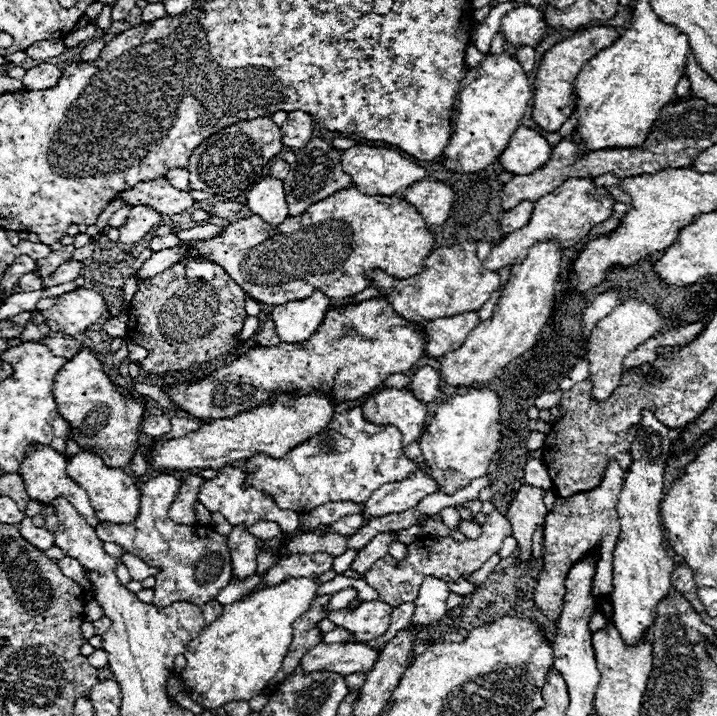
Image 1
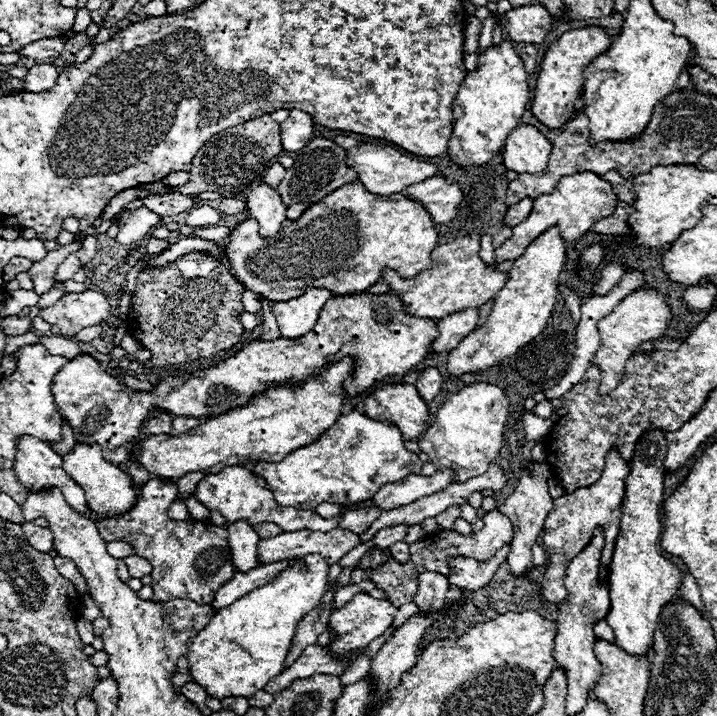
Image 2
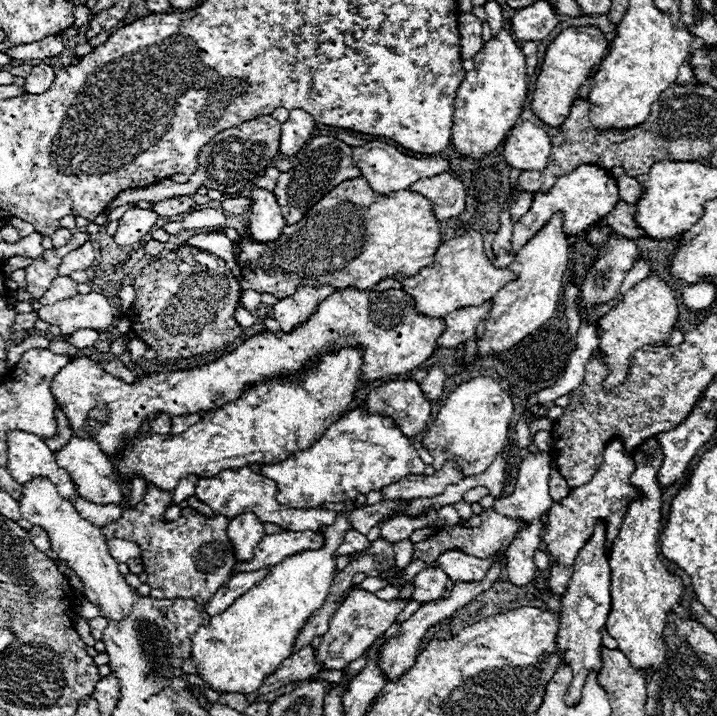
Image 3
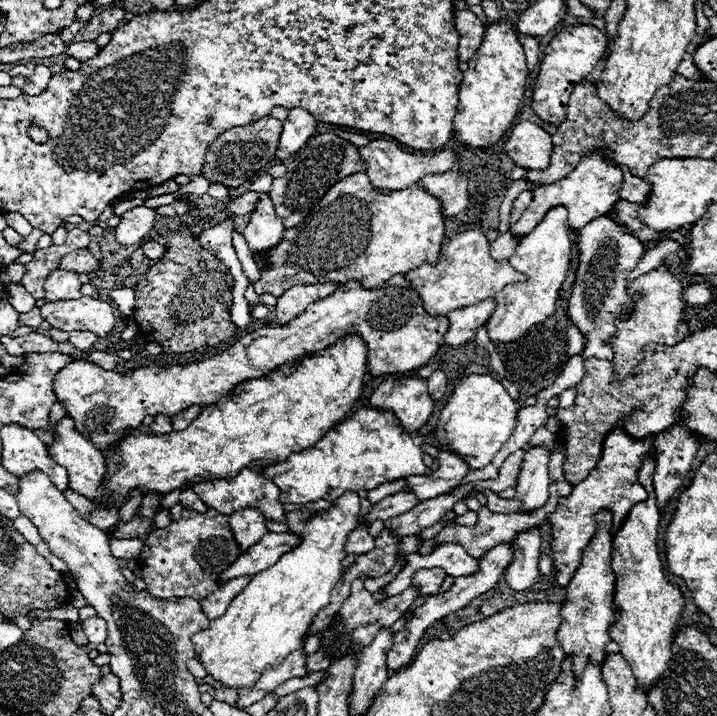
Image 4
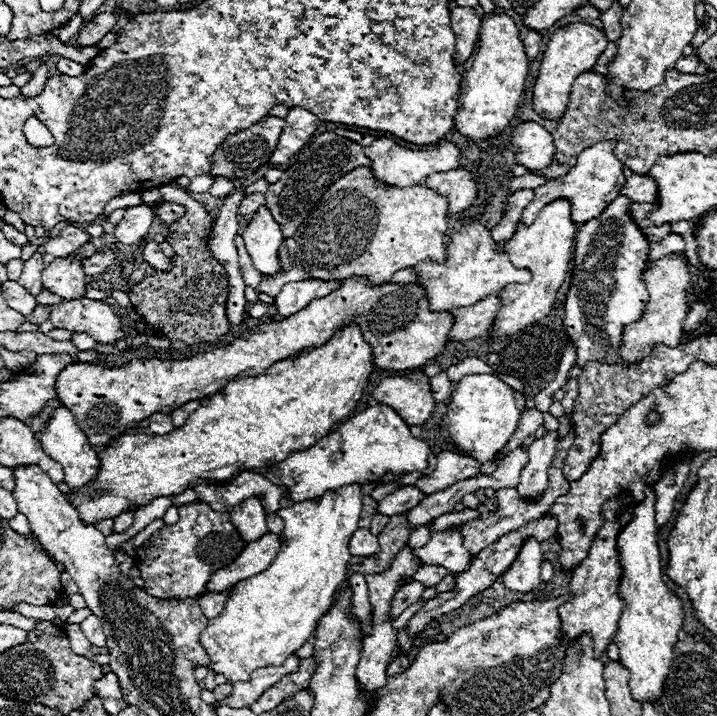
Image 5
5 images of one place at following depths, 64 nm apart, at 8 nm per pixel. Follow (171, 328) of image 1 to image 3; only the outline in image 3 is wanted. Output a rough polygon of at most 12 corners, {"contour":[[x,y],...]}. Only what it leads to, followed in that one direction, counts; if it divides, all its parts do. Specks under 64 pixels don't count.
{"contour":[[178,244],[134,282],[134,334],[158,360],[234,342],[240,284]]}

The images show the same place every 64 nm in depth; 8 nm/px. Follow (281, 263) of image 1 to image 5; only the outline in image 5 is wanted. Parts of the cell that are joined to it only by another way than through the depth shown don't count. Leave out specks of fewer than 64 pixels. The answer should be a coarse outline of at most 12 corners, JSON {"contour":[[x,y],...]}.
{"contour":[[334,182],[294,238],[276,296],[308,278],[384,284],[444,262],[448,198],[378,182]]}

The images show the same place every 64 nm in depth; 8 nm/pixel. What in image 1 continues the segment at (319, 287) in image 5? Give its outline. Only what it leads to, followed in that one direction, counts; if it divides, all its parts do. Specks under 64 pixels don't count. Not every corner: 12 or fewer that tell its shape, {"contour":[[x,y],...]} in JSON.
{"contour":[[330,298],[304,300],[272,306],[282,342],[308,340]]}

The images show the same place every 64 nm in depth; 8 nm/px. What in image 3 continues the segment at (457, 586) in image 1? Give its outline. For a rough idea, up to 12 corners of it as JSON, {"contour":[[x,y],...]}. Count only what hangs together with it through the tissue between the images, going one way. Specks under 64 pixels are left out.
{"contour":[[460,550],[442,552],[436,564],[454,582],[484,578],[492,560]]}

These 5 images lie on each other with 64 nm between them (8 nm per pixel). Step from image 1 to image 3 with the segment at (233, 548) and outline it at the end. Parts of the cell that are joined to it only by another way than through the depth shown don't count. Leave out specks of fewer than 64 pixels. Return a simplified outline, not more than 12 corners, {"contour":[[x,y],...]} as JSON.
{"contour":[[244,512],[228,524],[236,560],[250,560],[264,536],[256,514]]}

